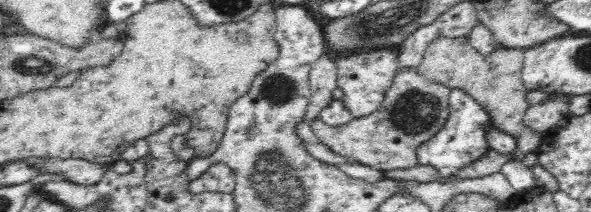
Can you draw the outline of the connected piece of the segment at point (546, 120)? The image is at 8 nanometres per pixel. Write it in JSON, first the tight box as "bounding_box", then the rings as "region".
{"bounding_box":[523,94,569,134],"region":[[[561,94],[560,97],[546,99],[538,105],[530,106],[526,110],[523,125],[538,133],[546,134],[569,116],[568,100],[567,94]]]}

